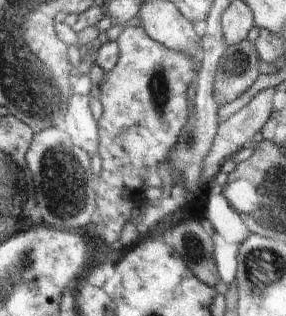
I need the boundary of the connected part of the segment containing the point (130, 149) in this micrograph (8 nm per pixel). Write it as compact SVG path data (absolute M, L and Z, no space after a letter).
M128 25L122 28L118 39L118 59L113 69L104 73L99 89L103 103L103 118L100 124L100 154L102 169L97 180L98 208L105 228L99 234L115 246L123 238L123 230L133 222L132 210L139 204L139 198L147 199L147 190L151 186L163 187L163 162L167 162L167 151L176 144L181 128L190 116L187 108L187 88L198 76L198 69L193 57L183 51L172 51L160 42L152 39L141 26Z

